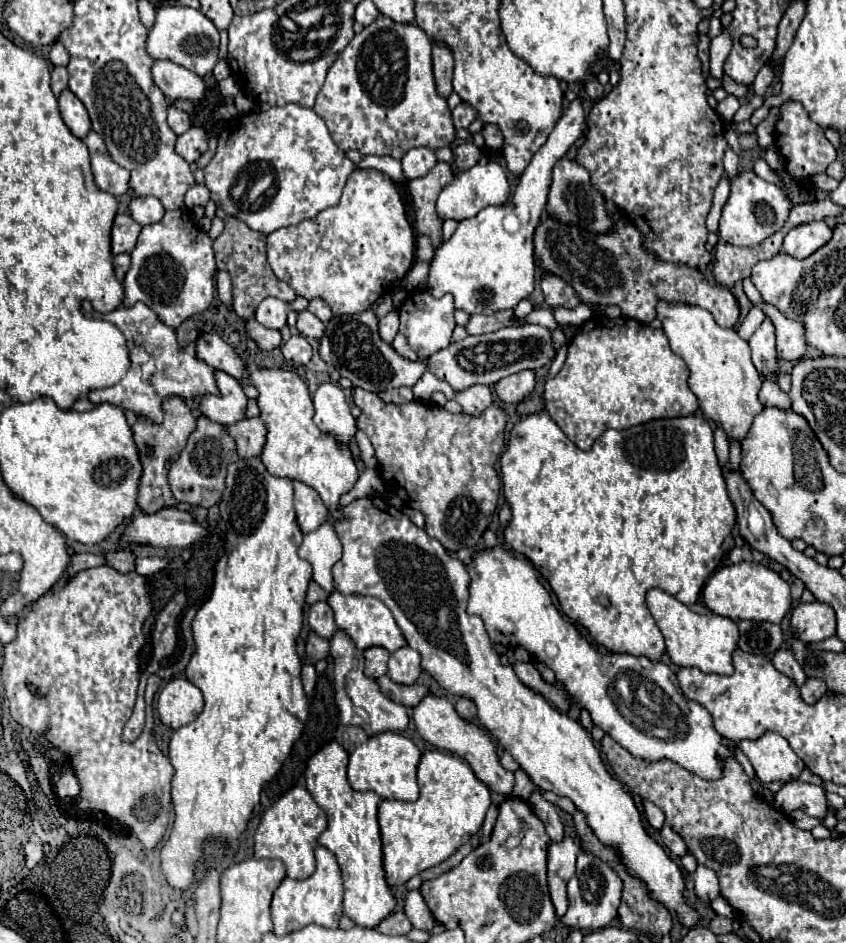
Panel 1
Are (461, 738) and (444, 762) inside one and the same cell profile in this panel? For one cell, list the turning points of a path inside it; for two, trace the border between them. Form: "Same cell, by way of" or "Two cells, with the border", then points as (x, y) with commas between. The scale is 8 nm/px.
Two cells, with the border (433, 749), (444, 750), (464, 759), (472, 768), (474, 775), (491, 792)

